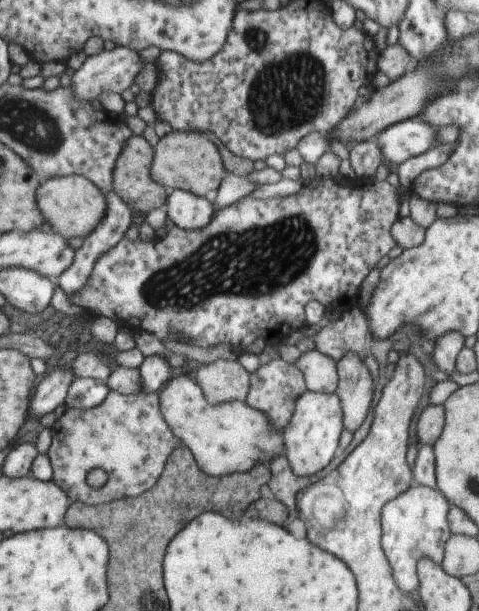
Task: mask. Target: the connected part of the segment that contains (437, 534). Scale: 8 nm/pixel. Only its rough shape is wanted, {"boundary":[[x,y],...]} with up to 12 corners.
{"boundary":[[410,485],[381,511],[382,551],[399,588],[420,586],[417,563],[440,563],[450,502]]}

